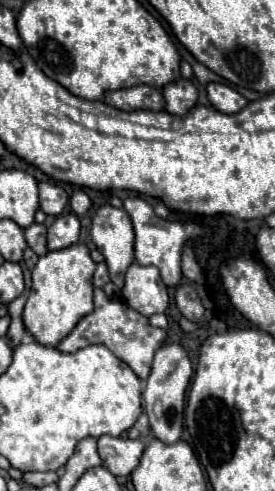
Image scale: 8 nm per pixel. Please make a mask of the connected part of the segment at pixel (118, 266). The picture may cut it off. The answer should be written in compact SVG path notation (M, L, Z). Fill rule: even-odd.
M102 206L92 220L90 236L106 260L112 282L122 288L126 270L134 262L134 230L130 216L122 208Z

